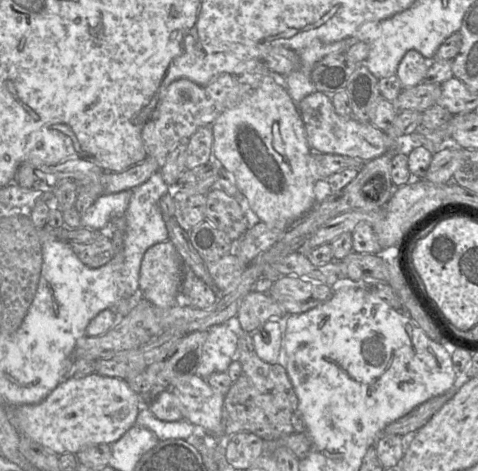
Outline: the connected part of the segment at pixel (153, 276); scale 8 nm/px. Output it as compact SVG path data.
M168 240L147 249L142 259L138 298L159 308L178 304L184 276L184 264Z

